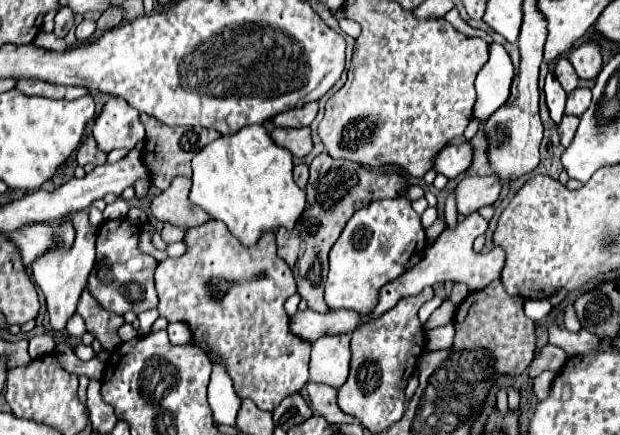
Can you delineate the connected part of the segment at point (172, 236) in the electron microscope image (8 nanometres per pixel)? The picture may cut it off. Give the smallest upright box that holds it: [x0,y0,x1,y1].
[161,223,187,243]

